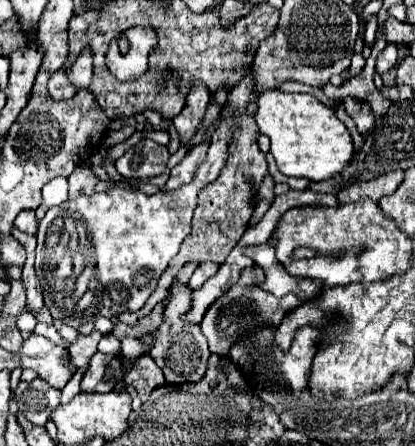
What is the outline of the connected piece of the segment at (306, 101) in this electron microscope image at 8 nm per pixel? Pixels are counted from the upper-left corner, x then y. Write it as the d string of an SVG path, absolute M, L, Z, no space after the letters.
M263 91L257 105L255 121L259 131L271 139L271 153L283 175L323 181L335 177L351 161L353 141L347 127L337 119L333 109L319 103L313 95Z

